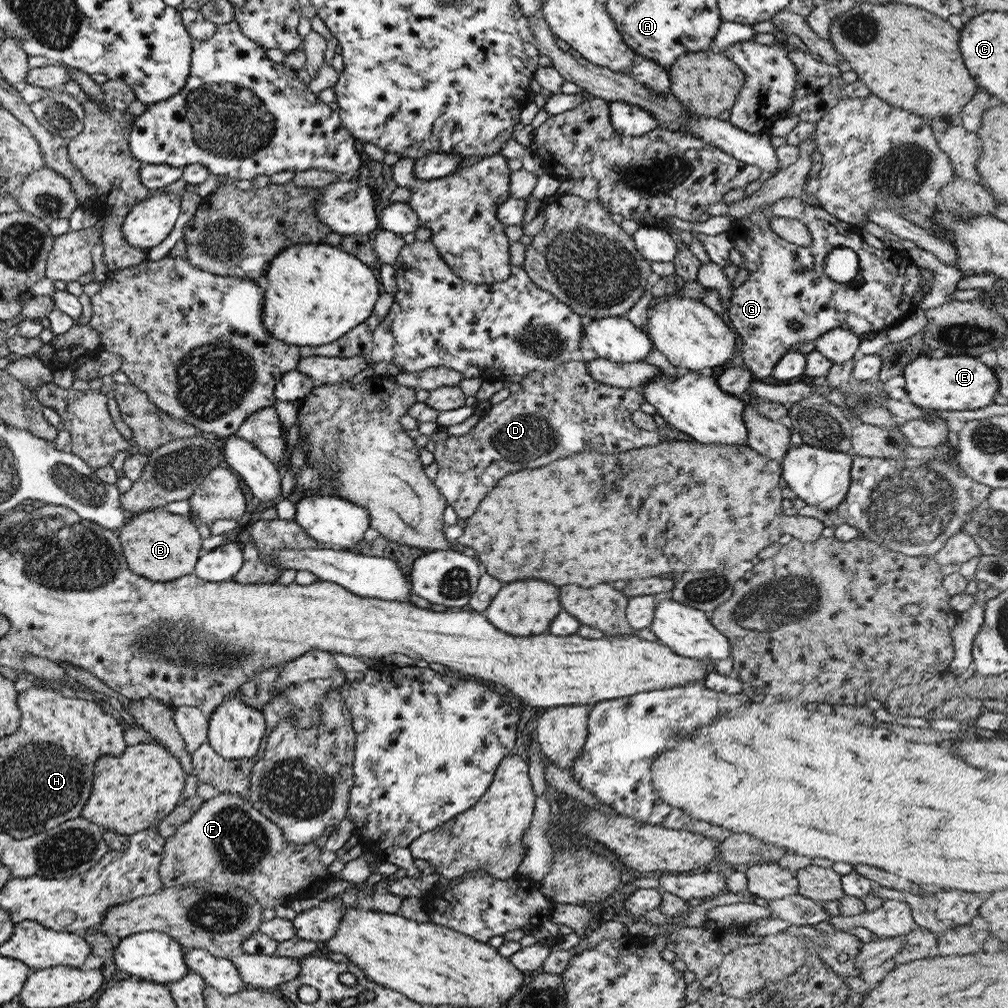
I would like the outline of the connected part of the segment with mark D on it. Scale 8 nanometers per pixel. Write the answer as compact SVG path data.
M568 360L554 369L530 372L520 382L520 389L510 393L498 404L491 405L466 434L456 437L448 435L443 441L434 443L432 454L437 472L432 483L454 514L458 518L467 518L473 514L485 494L497 484L497 480L509 472L545 466L549 462L583 451L613 454L659 443L656 432L637 428L629 420L631 412L639 409L642 402L644 398L639 389L620 389L591 378L583 360Z

